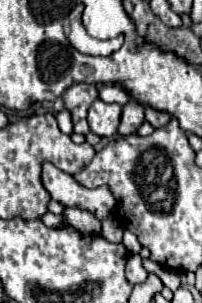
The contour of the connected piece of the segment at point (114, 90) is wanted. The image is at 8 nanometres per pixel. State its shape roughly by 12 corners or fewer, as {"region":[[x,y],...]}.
{"region":[[104,85],[98,90],[101,100],[119,103],[131,100],[119,85]]}

